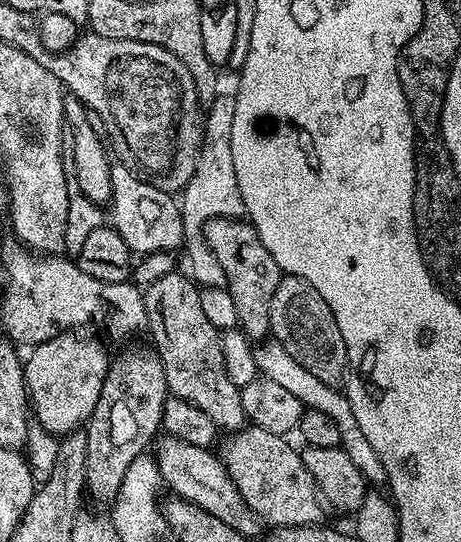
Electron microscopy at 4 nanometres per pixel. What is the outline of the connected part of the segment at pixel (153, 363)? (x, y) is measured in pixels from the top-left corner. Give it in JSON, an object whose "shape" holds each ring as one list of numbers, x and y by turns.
{"shape":[[153,348,126,349,115,361,113,358,107,364,104,387,100,387,100,399,96,399,96,407,84,426,88,439,85,492,89,500,91,497,106,506,113,503,132,459,147,452,159,436,163,405,167,396,164,367]]}

